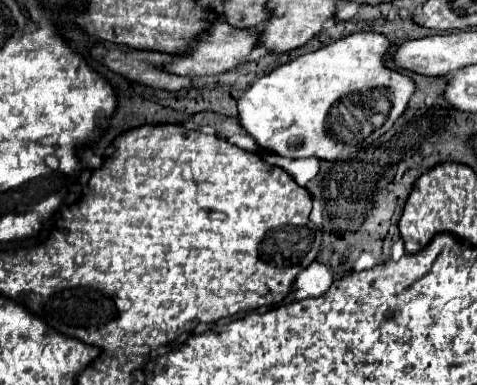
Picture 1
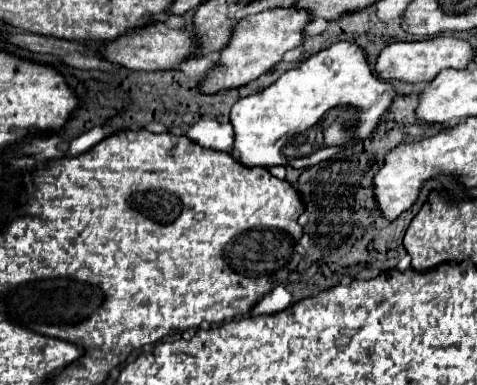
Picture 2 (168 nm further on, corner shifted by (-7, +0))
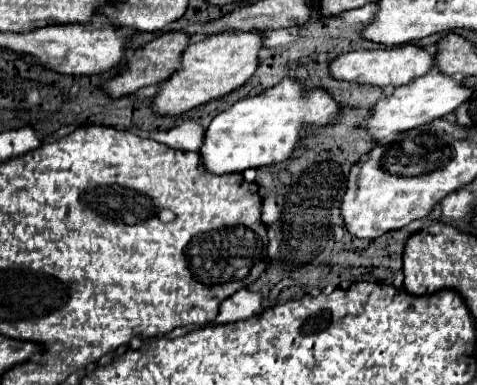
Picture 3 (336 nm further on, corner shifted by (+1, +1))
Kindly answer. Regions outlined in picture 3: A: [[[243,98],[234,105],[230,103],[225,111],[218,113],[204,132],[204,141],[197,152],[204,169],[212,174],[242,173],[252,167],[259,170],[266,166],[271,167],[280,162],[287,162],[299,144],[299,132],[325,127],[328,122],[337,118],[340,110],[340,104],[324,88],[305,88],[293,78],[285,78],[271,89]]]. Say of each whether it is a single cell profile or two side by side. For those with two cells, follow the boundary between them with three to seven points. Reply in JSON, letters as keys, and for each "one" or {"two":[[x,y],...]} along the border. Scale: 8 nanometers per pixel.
{"A":"one"}

